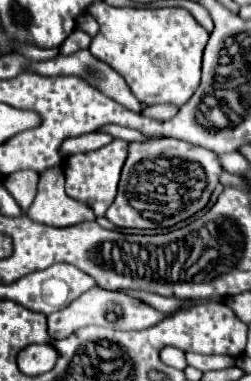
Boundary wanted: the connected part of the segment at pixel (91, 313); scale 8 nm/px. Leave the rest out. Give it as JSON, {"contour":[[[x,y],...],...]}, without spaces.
{"contour":[[[99,286],[87,290],[83,296],[79,296],[77,300],[73,300],[67,308],[59,310],[59,312],[53,312],[47,316],[48,333],[51,338],[67,338],[69,334],[73,334],[75,330],[83,328],[83,326],[89,326],[89,324],[95,324],[95,326],[105,326],[105,328],[113,328],[113,330],[145,330],[145,328],[151,328],[155,324],[159,324],[159,320],[165,320],[181,310],[189,310],[193,306],[199,306],[199,304],[207,304],[207,302],[213,302],[209,298],[203,298],[203,300],[191,300],[191,302],[185,302],[181,308],[177,308],[175,312],[161,312],[161,310],[155,310],[151,308],[149,304],[141,302],[139,298],[133,298],[129,294],[123,294],[123,292],[111,292],[111,290],[103,290]]]}

